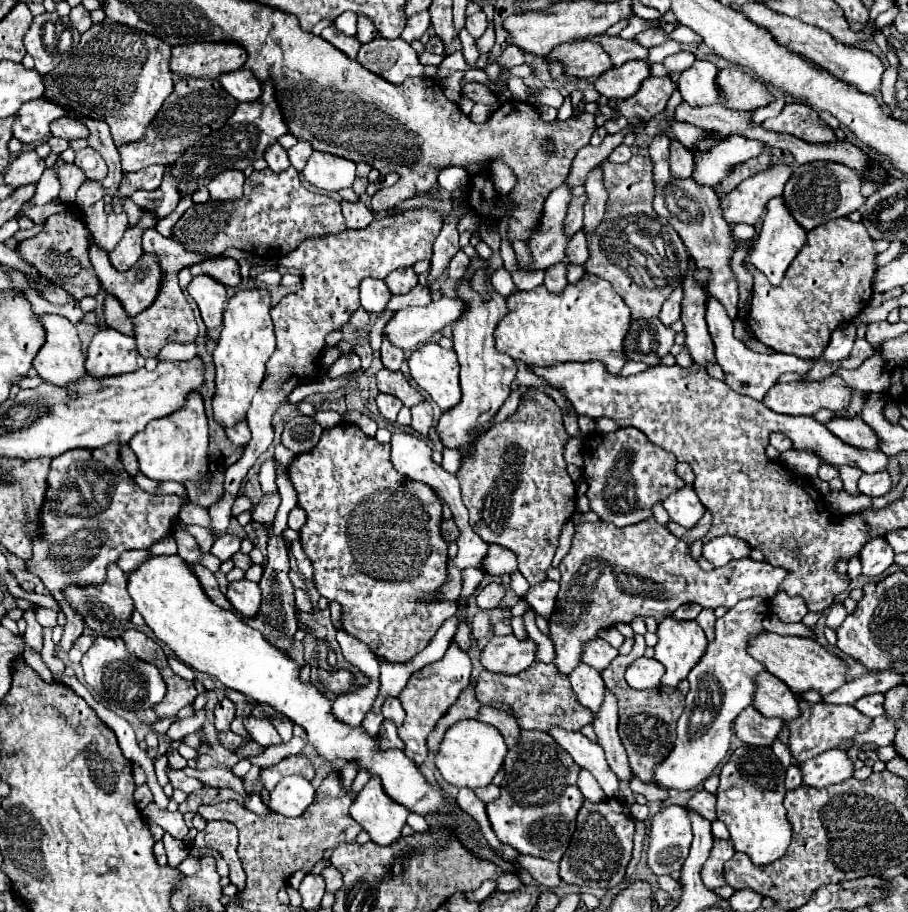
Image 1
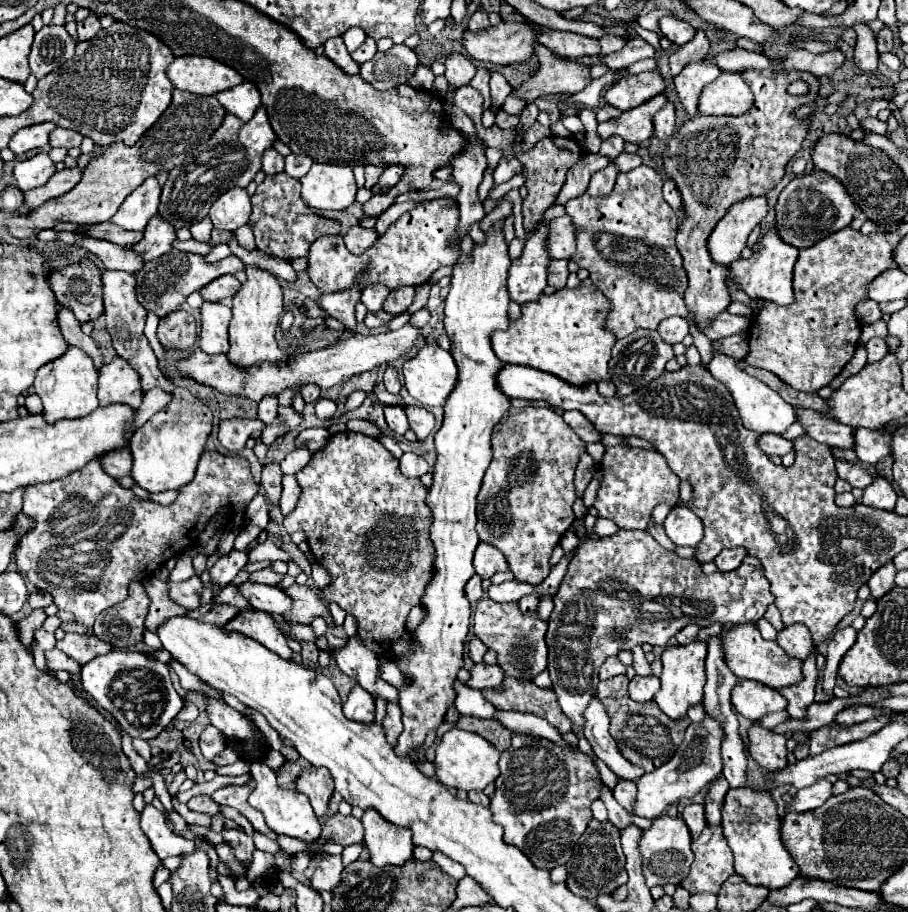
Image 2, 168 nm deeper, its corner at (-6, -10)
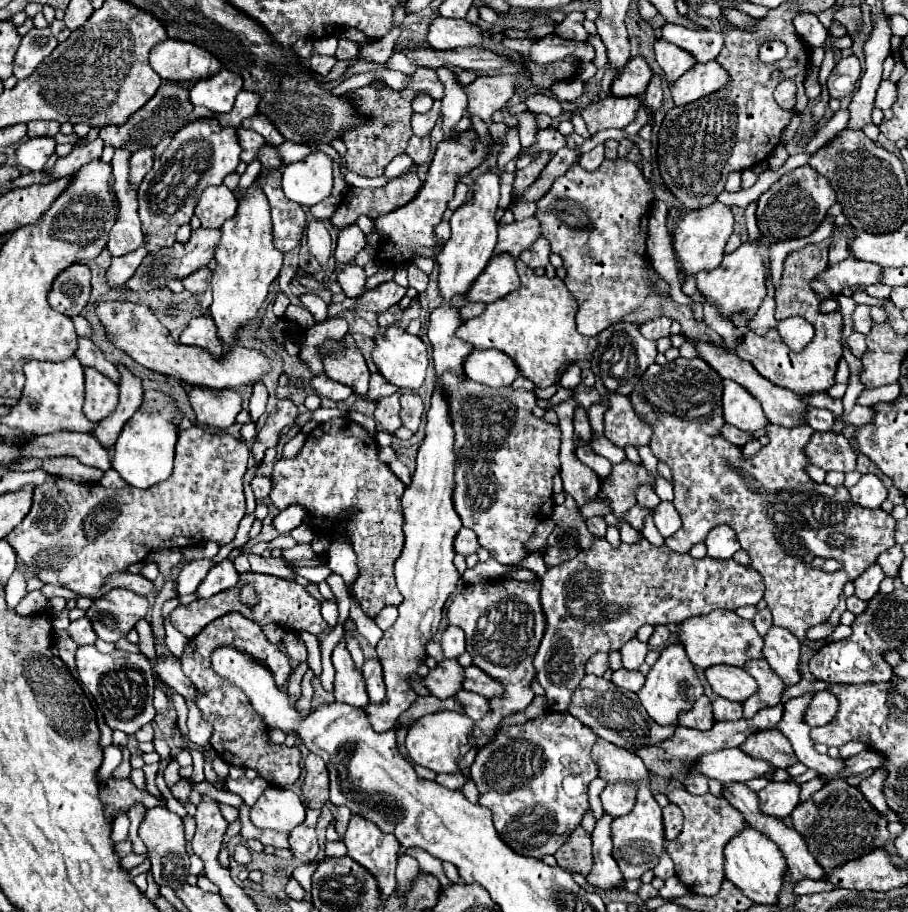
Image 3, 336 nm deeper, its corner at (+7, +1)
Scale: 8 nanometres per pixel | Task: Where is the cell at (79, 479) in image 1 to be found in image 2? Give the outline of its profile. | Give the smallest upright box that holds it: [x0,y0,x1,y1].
[16,450,258,630]

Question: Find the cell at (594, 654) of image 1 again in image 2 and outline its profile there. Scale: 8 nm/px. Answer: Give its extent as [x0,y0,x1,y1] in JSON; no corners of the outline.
[600,656,626,680]

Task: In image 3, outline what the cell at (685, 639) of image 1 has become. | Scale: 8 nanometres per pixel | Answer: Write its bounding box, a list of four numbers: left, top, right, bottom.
[637,643,703,725]

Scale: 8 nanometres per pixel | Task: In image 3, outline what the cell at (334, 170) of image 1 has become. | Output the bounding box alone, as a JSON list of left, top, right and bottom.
[283,149,333,207]

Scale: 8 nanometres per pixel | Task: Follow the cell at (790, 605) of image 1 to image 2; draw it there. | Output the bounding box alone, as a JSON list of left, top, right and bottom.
[776,624,814,662]

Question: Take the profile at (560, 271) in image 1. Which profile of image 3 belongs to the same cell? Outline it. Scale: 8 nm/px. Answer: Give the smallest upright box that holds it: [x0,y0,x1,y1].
[519,237,551,269]

